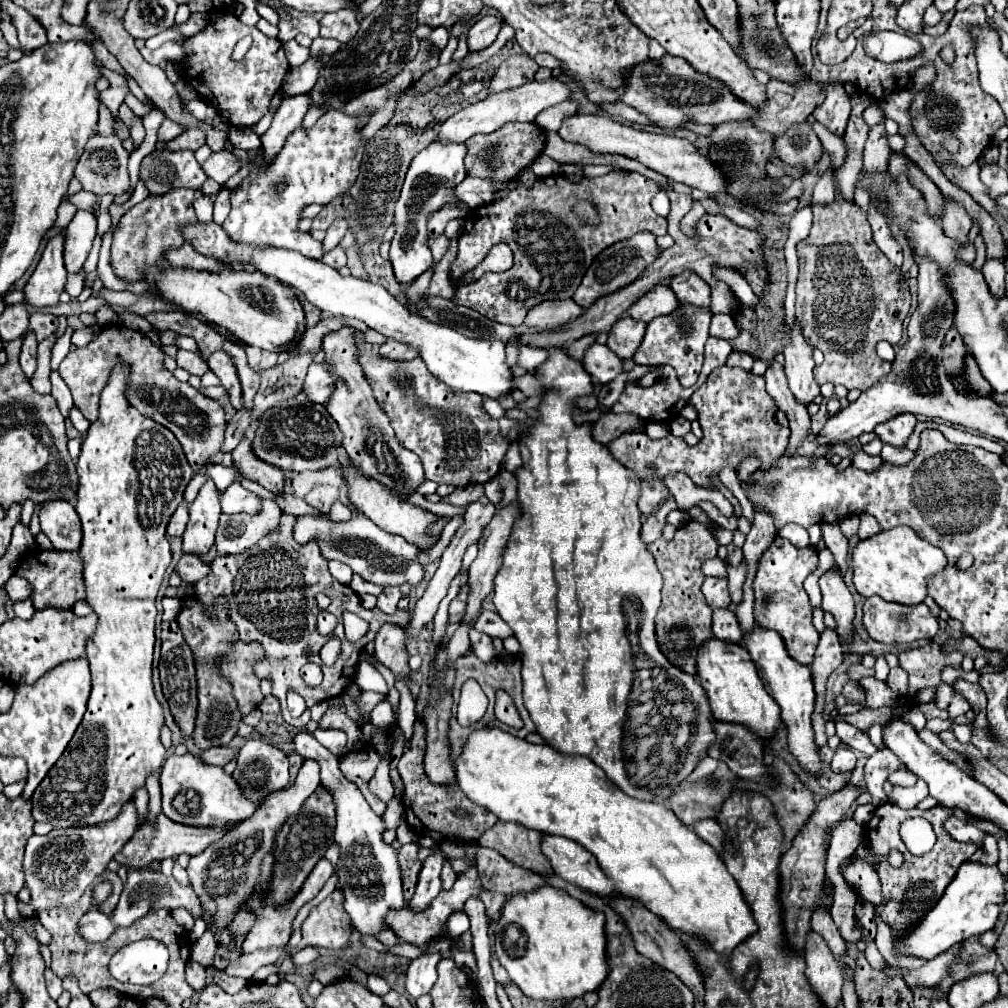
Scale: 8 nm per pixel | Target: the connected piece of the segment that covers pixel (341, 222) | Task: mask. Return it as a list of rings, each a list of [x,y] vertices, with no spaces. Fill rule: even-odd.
[[[340,217],[340,219],[334,219],[334,221],[332,221],[332,225],[328,227],[326,239],[322,241],[322,243],[324,243],[324,249],[326,249],[326,251],[330,251],[332,247],[336,247],[336,245],[340,243],[340,239],[344,237],[346,229],[348,229],[348,221],[346,221],[344,217]]]

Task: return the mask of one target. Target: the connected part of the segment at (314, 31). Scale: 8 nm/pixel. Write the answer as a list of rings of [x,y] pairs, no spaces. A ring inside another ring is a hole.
[[[302,17],[302,19],[296,19],[296,21],[280,21],[280,25],[278,25],[280,35],[278,35],[278,39],[280,41],[288,41],[288,29],[298,29],[300,33],[306,33],[308,37],[316,39],[320,35],[316,23],[318,21],[314,17]]]

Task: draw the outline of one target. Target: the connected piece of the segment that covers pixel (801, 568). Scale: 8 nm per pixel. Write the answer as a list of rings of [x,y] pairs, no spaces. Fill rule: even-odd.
[[[778,539],[784,545],[772,545],[770,555],[762,555],[758,571],[752,583],[754,589],[754,617],[756,623],[768,629],[774,629],[782,635],[790,655],[804,665],[810,665],[818,645],[818,631],[812,625],[812,605],[808,593],[804,591],[804,579],[818,569],[818,551],[816,549],[798,549],[786,539]]]

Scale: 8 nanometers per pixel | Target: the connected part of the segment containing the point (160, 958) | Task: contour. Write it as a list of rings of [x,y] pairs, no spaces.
[[[140,939],[118,949],[110,961],[110,973],[118,981],[152,985],[166,973],[168,947],[156,939]]]

